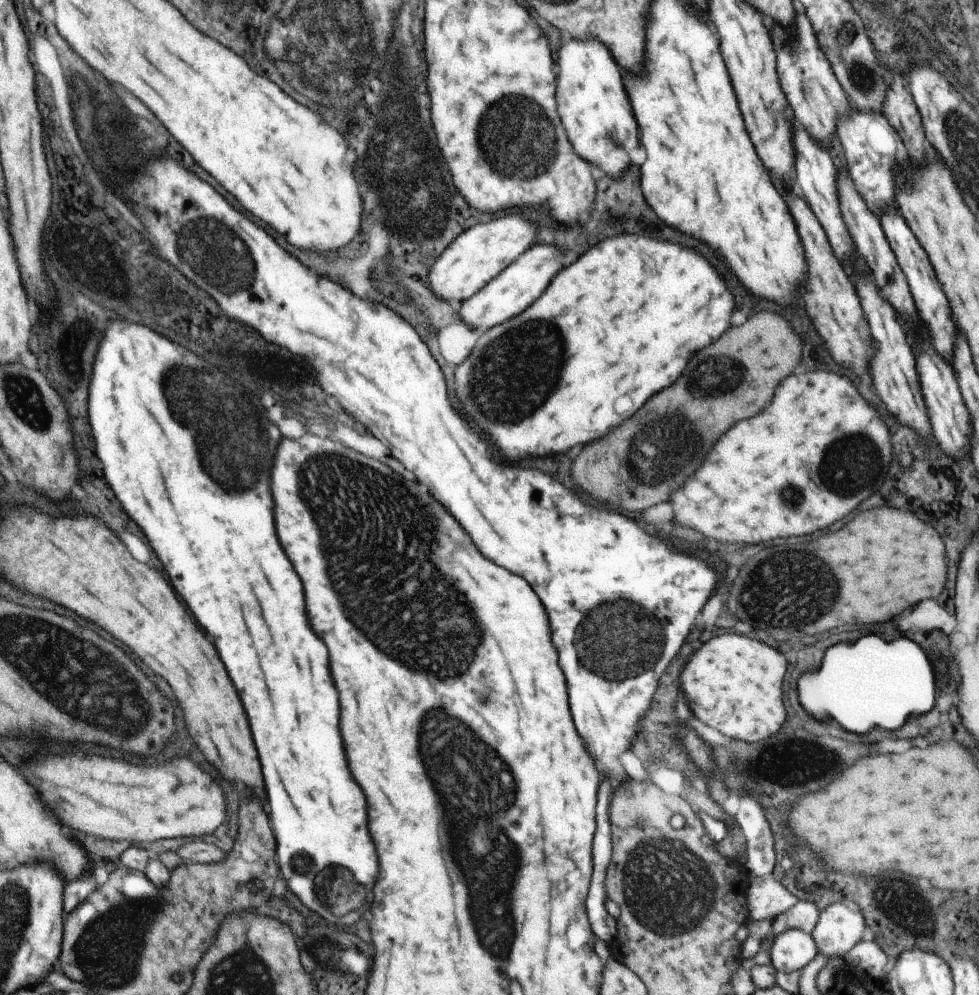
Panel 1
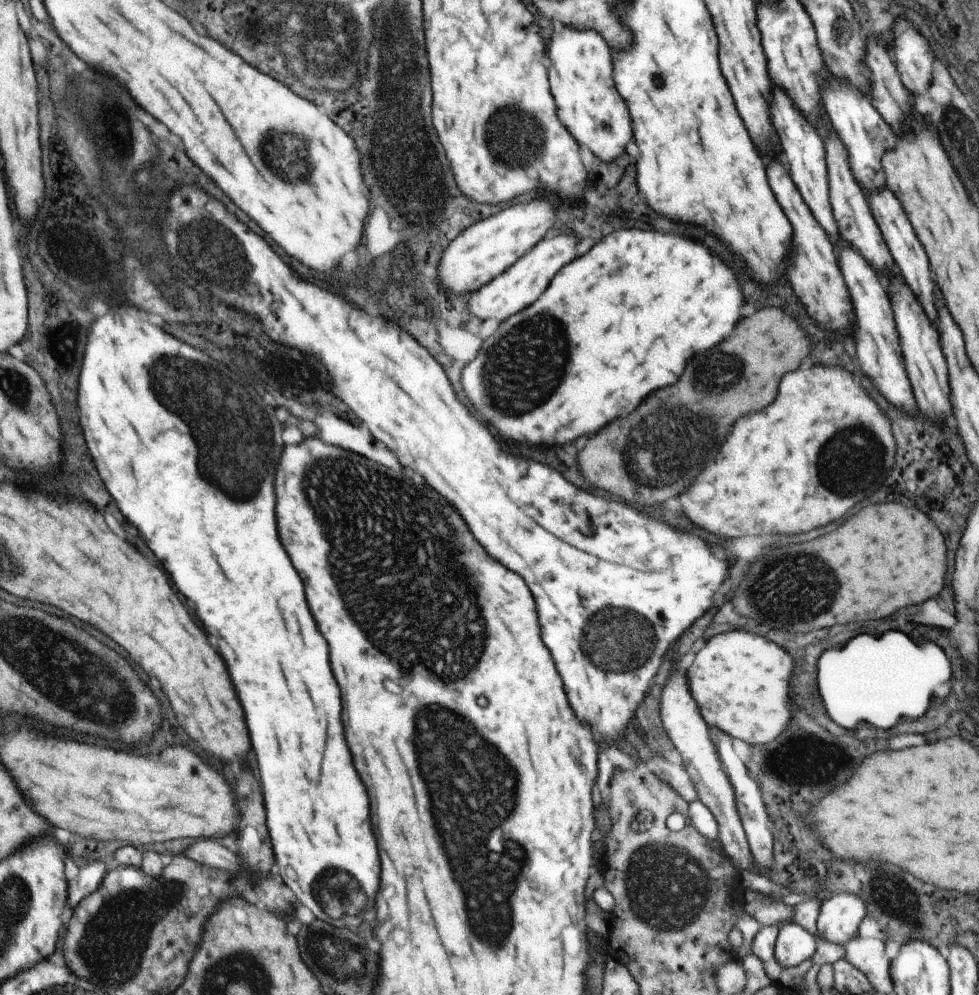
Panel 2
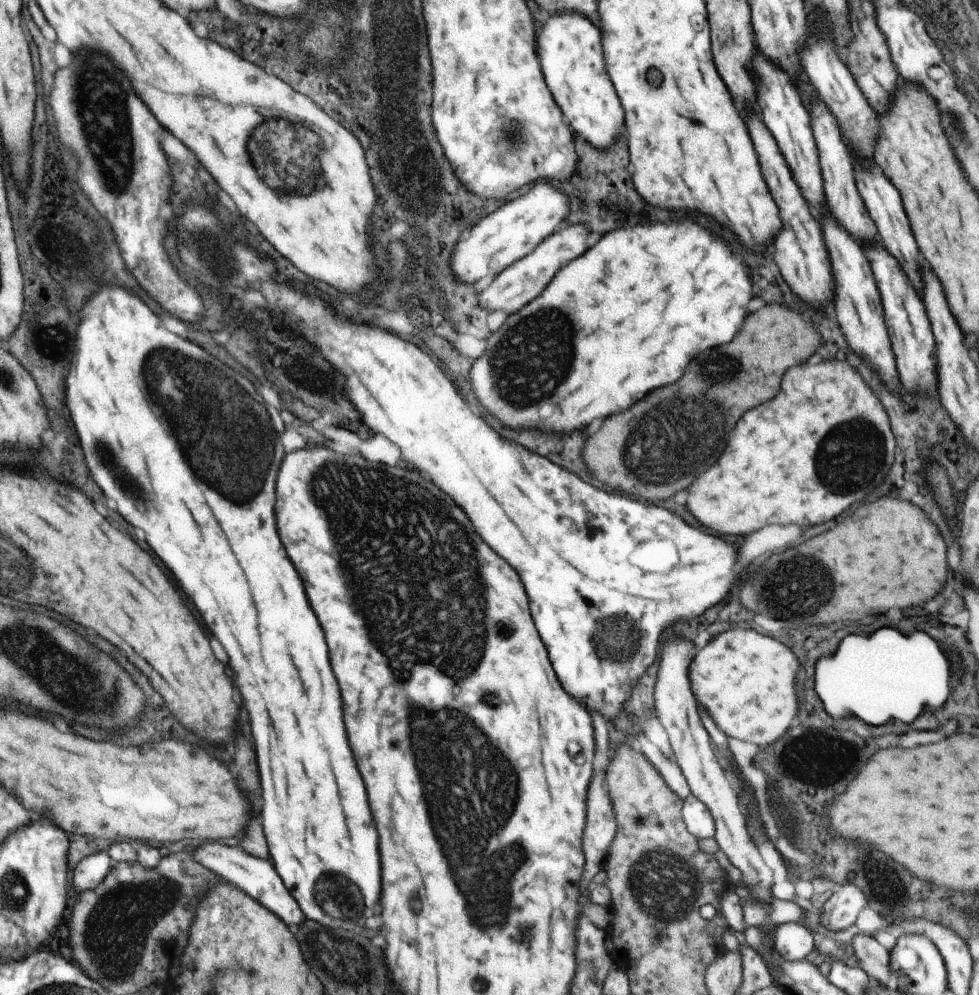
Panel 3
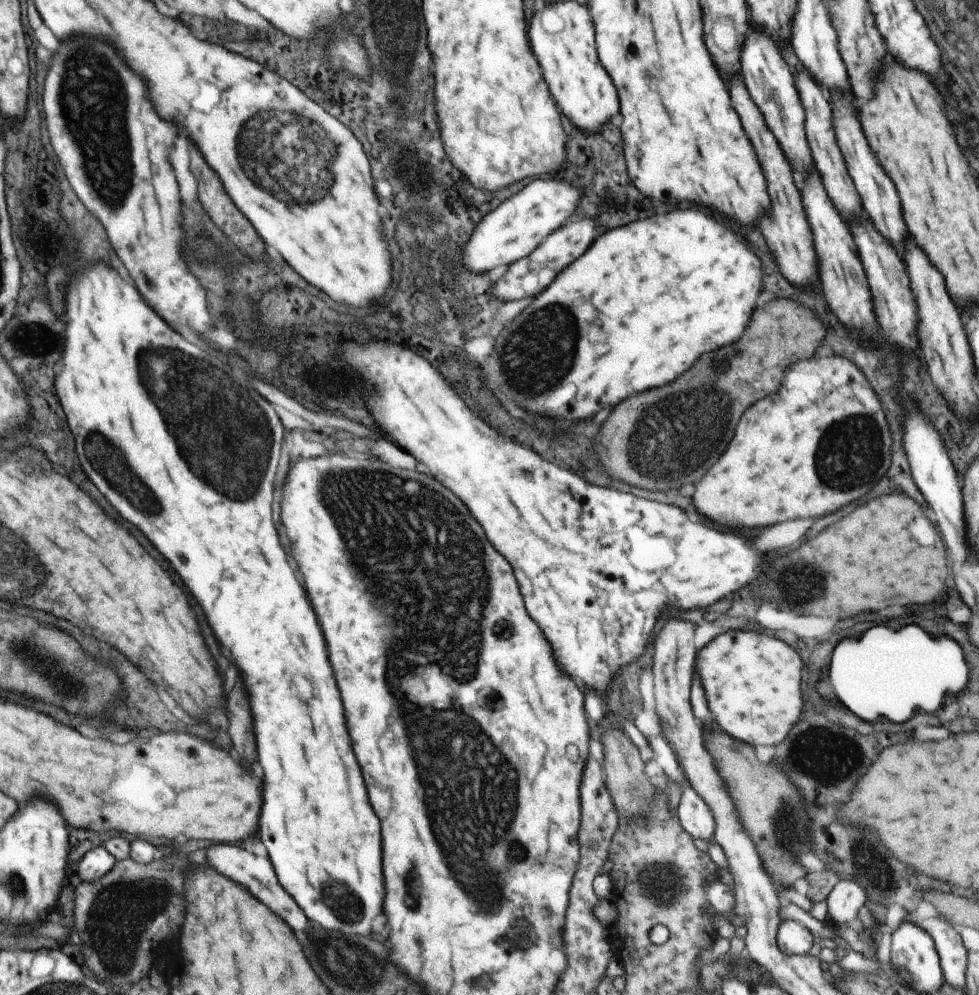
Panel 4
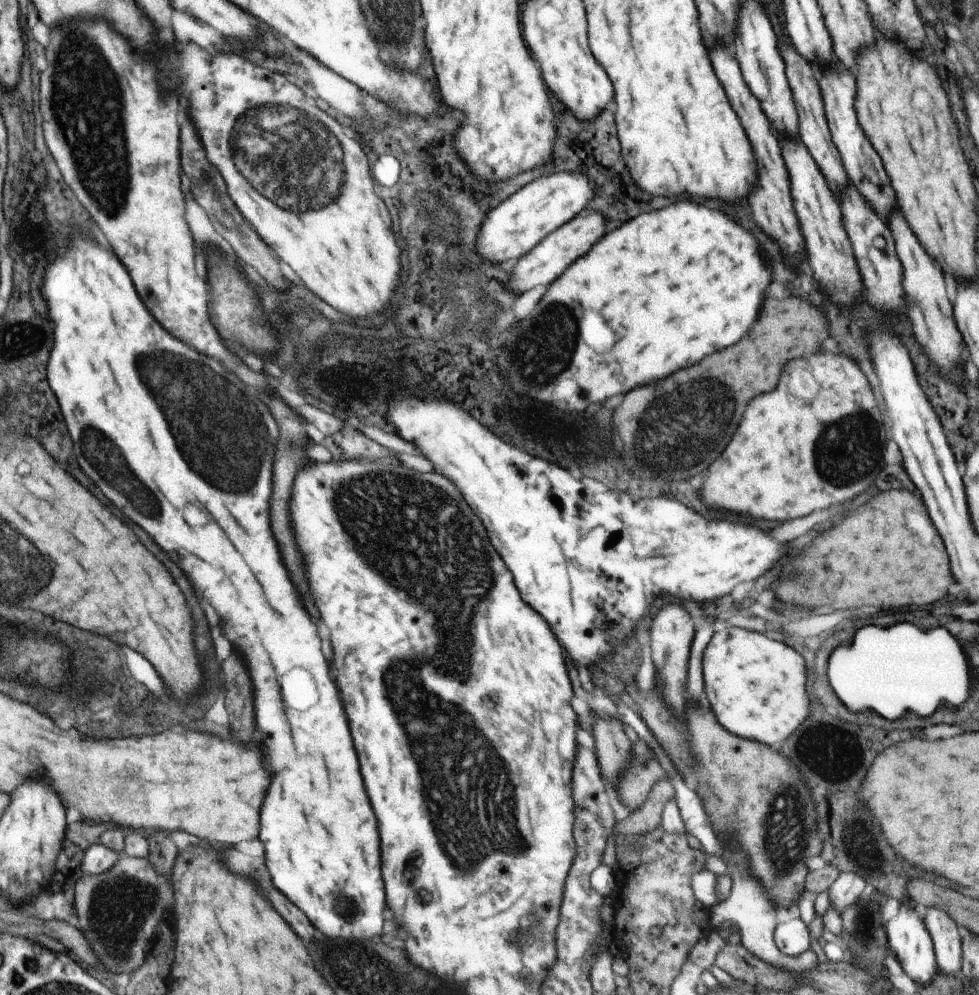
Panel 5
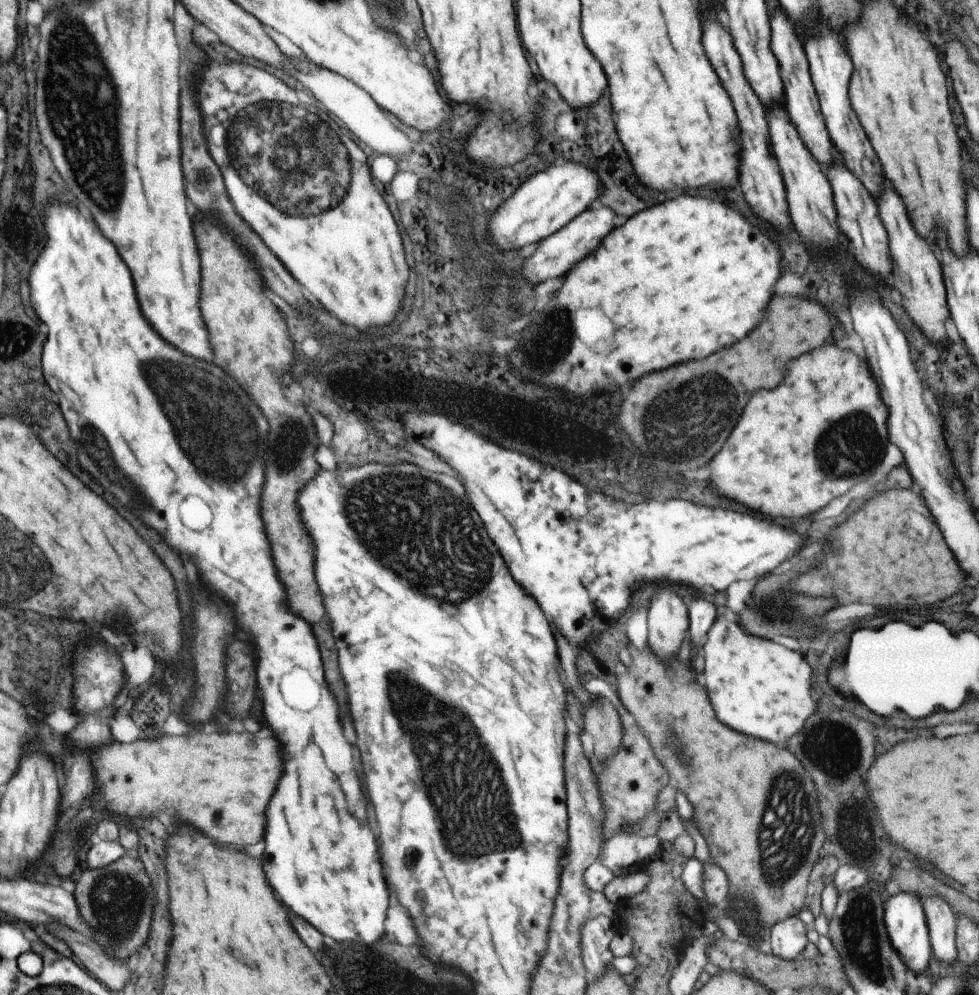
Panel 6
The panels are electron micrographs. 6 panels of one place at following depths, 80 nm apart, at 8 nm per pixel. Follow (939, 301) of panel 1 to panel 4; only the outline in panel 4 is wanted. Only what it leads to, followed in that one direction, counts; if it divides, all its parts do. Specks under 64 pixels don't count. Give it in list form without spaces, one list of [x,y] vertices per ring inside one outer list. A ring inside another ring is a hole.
[[[832,92],[827,94],[828,98],[832,96],[834,104],[831,103],[832,108],[832,122],[834,130],[836,130],[837,143],[842,151],[845,163],[847,164],[848,172],[856,184],[856,190],[862,198],[862,206],[866,208],[868,216],[872,218],[872,224],[874,228],[878,228],[886,240],[892,242],[892,246],[896,248],[898,256],[902,258],[904,256],[904,244],[906,244],[906,238],[908,238],[908,228],[902,220],[902,206],[900,206],[900,198],[898,198],[898,192],[892,184],[892,180],[884,174],[884,170],[880,168],[878,160],[874,162],[874,156],[872,156],[872,150],[862,134],[862,128],[860,128],[860,122],[858,118],[854,116],[854,110],[852,110],[852,96],[844,94],[840,96],[838,92]]]

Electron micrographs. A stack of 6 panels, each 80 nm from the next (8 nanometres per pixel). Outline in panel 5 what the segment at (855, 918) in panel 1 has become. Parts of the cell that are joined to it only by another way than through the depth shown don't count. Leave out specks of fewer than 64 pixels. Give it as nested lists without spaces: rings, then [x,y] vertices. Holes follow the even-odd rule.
[[[839,873],[837,881],[827,890],[829,900],[838,914],[855,905],[864,892],[865,880],[854,873]]]

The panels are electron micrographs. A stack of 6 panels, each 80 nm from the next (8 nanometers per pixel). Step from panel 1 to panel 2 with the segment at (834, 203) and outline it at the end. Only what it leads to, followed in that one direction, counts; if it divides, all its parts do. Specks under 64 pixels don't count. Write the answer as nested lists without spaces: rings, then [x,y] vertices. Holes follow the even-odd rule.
[[[774,88],[774,102],[772,102],[770,116],[772,116],[772,124],[774,124],[778,138],[780,138],[780,144],[782,144],[780,150],[784,152],[784,156],[788,160],[790,178],[798,186],[798,192],[802,194],[802,198],[810,206],[812,214],[816,216],[816,220],[820,222],[820,226],[828,232],[828,236],[832,238],[832,242],[838,240],[840,234],[838,234],[838,226],[836,226],[836,220],[834,220],[832,208],[830,208],[829,176],[826,164],[825,144],[822,141],[822,137],[818,135],[816,128],[808,122],[808,118],[802,116],[794,108],[792,100],[780,88]]]

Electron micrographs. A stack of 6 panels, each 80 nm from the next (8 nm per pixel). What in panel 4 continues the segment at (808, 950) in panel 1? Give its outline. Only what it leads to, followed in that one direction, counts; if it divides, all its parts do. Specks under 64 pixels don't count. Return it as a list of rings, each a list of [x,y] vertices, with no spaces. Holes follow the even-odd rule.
[[[792,919],[782,920],[777,928],[778,948],[786,955],[808,955],[816,938],[803,924]]]

